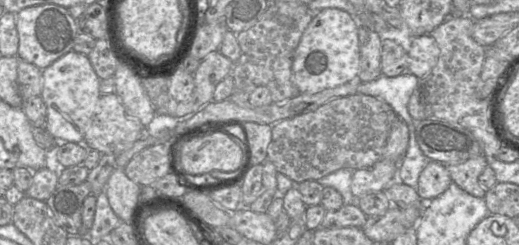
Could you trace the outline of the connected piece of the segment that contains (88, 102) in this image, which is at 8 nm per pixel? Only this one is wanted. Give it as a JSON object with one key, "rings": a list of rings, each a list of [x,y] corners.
{"rings":[[[71,50],[42,70],[43,88],[40,97],[46,108],[47,129],[54,138],[83,143],[88,123],[101,96],[100,78],[87,55]]]}

